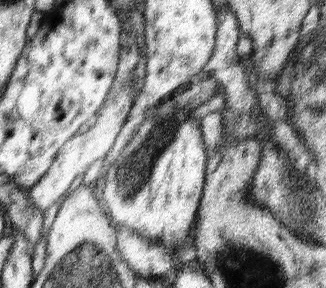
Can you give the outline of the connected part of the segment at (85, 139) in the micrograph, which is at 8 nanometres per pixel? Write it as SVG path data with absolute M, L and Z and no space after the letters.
M134 72L128 80L124 82L122 90L110 99L100 110L100 115L93 121L92 127L86 132L76 135L67 141L65 147L59 152L59 156L55 157L55 162L51 165L50 171L46 173L32 188L29 188L29 200L42 212L48 207L52 207L56 201L60 201L62 196L70 189L74 177L78 177L78 173L84 173L88 169L90 163L94 163L96 159L104 159L104 155L110 151L110 147L114 145L116 135L124 127L130 108L136 98L132 98L132 79Z

